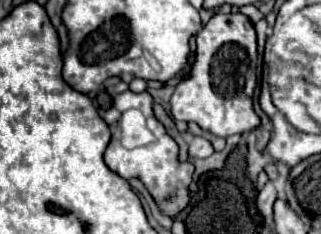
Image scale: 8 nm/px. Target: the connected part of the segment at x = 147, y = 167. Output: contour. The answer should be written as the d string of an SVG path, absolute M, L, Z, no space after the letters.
M122 92L118 96L113 97L113 105L124 112L128 108L138 108L144 112L144 116L148 118L148 130L156 136L156 142L152 146L146 146L146 148L134 148L134 150L128 150L124 148L118 140L110 140L106 152L104 152L104 162L106 166L116 172L118 176L122 176L124 180L132 180L132 178L140 178L142 184L146 186L146 190L150 192L150 196L154 198L154 202L158 204L160 212L164 216L170 216L170 218L176 218L188 204L190 204L190 182L192 182L192 174L194 174L194 164L182 164L178 160L178 144L168 136L168 132L164 130L164 126L154 118L154 112L152 112L152 96L148 92Z

